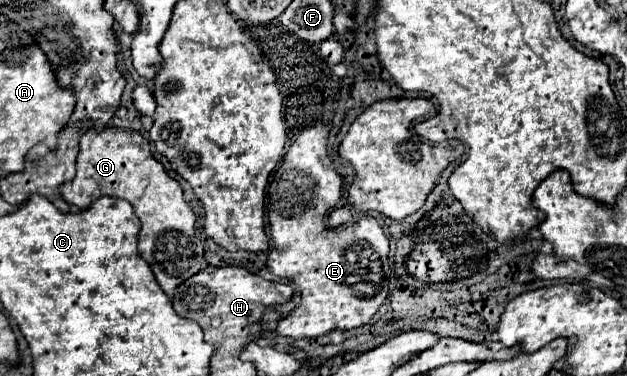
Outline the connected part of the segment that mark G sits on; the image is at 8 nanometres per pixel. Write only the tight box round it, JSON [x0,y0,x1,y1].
[61,127,203,295]

